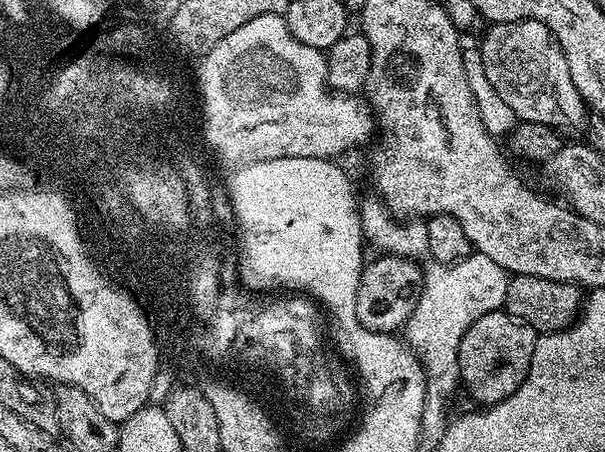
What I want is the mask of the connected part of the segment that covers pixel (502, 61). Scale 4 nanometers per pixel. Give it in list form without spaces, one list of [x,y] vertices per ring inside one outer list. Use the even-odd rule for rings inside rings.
[[[538,20],[498,22],[487,28],[478,49],[490,88],[510,104],[519,121],[546,124],[546,128],[561,136],[579,135],[586,121],[584,98],[574,88],[566,56],[550,28]]]

